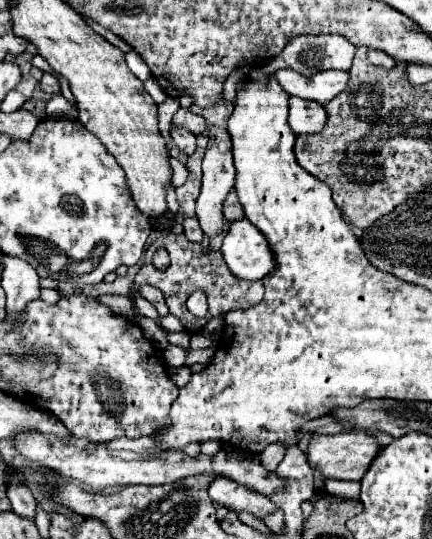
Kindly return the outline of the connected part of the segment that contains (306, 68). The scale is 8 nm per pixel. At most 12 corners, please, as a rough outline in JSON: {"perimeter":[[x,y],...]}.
{"perimeter":[[300,35],[264,73],[348,71],[356,47],[342,35]]}

